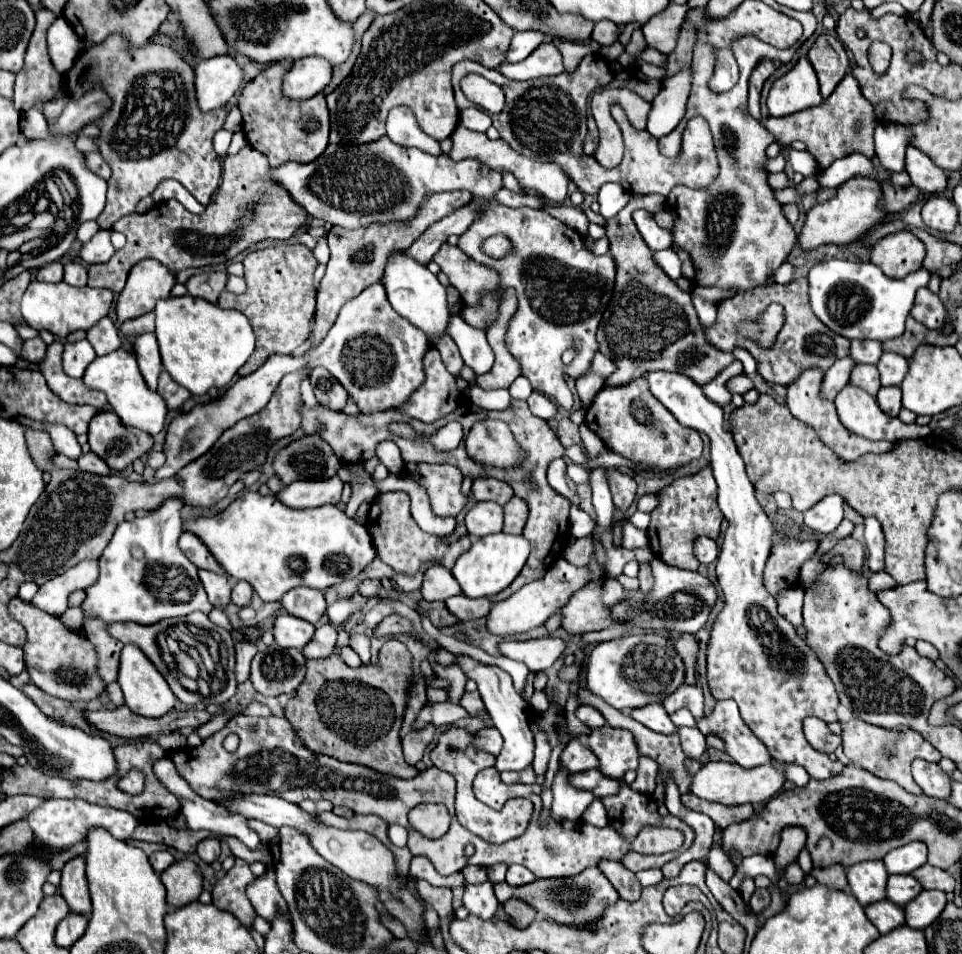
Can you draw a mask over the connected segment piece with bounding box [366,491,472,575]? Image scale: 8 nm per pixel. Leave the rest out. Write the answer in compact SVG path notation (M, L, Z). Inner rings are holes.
M392 491L392 493L380 493L368 511L368 521L366 527L372 535L374 547L378 543L378 557L390 565L392 569L396 569L398 573L404 575L416 575L418 569L426 563L426 561L438 561L438 565L452 569L454 561L458 559L458 555L462 555L466 549L470 549L470 537L462 537L460 541L452 543L452 545L444 545L440 541L440 537L436 535L428 535L424 533L412 519L410 515L410 501L408 495L404 491Z

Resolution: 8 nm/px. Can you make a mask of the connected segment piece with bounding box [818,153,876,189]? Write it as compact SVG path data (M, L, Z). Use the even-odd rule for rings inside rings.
M852 153L844 159L834 161L824 173L818 175L820 187L832 187L836 189L840 183L854 179L854 177L872 177L876 179L876 169L870 159L862 157L862 153Z

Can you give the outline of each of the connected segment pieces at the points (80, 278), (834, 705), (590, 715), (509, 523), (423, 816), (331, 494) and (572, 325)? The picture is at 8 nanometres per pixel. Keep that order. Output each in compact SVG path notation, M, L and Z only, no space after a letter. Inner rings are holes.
M66 263L64 265L64 281L68 285L74 285L74 287L84 287L86 281L88 281L88 275L86 275L86 269L80 265L80 263Z
M652 371L648 375L648 385L652 395L676 417L678 423L688 425L696 429L698 433L706 433L710 439L710 465L714 479L718 483L718 503L720 509L728 521L728 529L724 535L722 551L718 557L716 565L716 575L718 583L724 593L724 609L718 613L710 639L706 645L706 677L708 677L708 687L710 693L716 701L720 699L734 699L740 707L740 715L746 721L746 725L752 729L752 733L766 745L772 761L778 763L794 763L802 765L812 779L828 779L836 773L840 773L845 765L840 761L832 761L828 755L818 753L816 749L810 747L810 743L804 737L802 731L802 721L806 717L818 717L822 721L838 721L836 709L838 709L838 697L836 689L830 681L830 677L824 673L824 665L820 665L820 659L812 649L804 643L804 639L798 637L794 625L780 617L776 611L776 601L774 597L764 589L762 585L762 571L772 547L772 535L774 535L774 523L770 517L762 511L755 497L755 488L748 479L744 471L744 461L740 453L736 451L736 443L730 431L724 429L724 415L722 407L710 401L704 393L702 387L696 385L690 377L682 373L668 373L668 371Z
M582 705L582 707L576 711L576 715L578 715L578 719L580 719L584 725L588 725L590 729L606 725L606 721L604 721L602 713L600 713L600 711L596 711L596 709L594 709L594 707L590 707L590 705Z
M512 497L506 505L504 505L504 533L512 533L512 535L520 535L524 525L528 519L528 505L518 499Z
M428 803L428 805L417 805L413 809L413 819L421 819L422 834L430 839L438 839L446 835L450 827L450 815L444 805Z
M334 475L324 481L294 481L284 487L276 497L288 507L322 507L322 505L340 505L344 481Z
M490 205L486 213L472 223L472 227L460 235L458 247L476 263L494 269L500 275L500 285L494 293L484 293L478 305L464 305L460 317L486 331L498 317L500 293L508 287L518 291L518 311L509 323L506 344L512 355L520 361L522 375L530 381L532 389L552 397L562 409L572 411L574 399L572 391L564 381L564 373L578 379L590 371L592 359L598 351L596 331L598 319L612 297L612 285L616 275L616 265L610 255L592 255L584 247L584 237L570 229L562 221L548 217L544 211L534 209L508 209L504 205ZM504 233L512 239L514 253L504 259L490 259L480 253L480 245L486 237ZM576 347L574 361L566 367L562 363L562 353Z

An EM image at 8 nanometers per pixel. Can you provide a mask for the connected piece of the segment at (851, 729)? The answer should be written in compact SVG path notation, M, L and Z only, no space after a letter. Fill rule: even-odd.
M856 717L852 721L841 724L841 736L844 739L844 755L864 767L866 771L874 773L880 779L890 779L896 781L898 785L902 785L908 793L912 795L920 795L922 789L916 785L916 781L912 779L912 771L910 765L914 759L924 759L924 761L940 761L942 755L914 729L910 727L894 727L894 729L884 729L872 723L866 723Z

